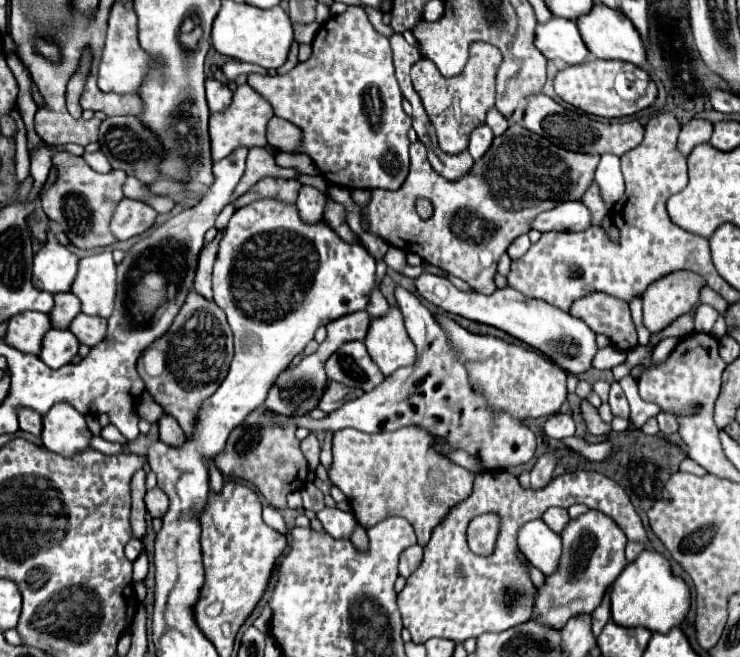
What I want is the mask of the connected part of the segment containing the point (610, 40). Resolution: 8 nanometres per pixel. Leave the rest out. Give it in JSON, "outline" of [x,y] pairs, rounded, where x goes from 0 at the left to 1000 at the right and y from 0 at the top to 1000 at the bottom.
{"outline":[[[808,5],[800,11],[800,17],[795,23],[786,23],[778,32],[778,38],[784,44],[789,65],[795,68],[795,75],[803,87],[808,87],[808,90],[838,90],[838,93],[857,96],[862,102],[868,102],[876,93],[870,62],[868,62],[865,50],[859,50],[859,41],[854,38],[854,32],[849,32],[849,26],[843,26],[843,20]]]}

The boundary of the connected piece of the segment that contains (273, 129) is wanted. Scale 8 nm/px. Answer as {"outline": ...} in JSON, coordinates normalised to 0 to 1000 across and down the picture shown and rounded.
{"outline":[[[368,178],[362,184],[362,218],[376,224],[377,230],[403,233],[408,218],[408,199],[392,184]]]}

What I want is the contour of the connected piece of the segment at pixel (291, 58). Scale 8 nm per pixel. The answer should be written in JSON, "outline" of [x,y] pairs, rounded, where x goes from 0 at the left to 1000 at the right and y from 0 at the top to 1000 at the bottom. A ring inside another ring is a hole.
{"outline":[[[397,62],[397,65],[395,65],[395,75],[392,75],[392,81],[389,81],[386,96],[384,96],[384,99],[381,99],[381,102],[378,102],[373,111],[376,111],[376,114],[389,111],[389,108],[392,108],[392,105],[395,105],[400,96],[403,96],[403,65]]]}

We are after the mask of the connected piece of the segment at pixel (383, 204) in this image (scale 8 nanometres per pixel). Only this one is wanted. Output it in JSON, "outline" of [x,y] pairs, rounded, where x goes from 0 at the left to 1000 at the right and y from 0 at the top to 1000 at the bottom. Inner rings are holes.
{"outline":[[[689,190],[686,199],[668,212],[659,233],[641,248],[641,257],[627,266],[622,275],[605,275],[595,269],[576,239],[576,224],[562,215],[554,221],[554,239],[557,239],[557,257],[546,275],[546,282],[538,291],[522,291],[522,288],[503,288],[497,312],[489,315],[489,327],[497,330],[497,352],[508,361],[516,361],[522,370],[549,379],[549,385],[565,385],[573,397],[581,403],[589,403],[614,422],[622,422],[630,428],[638,440],[646,446],[662,449],[670,443],[668,419],[673,416],[673,394],[684,385],[686,373],[714,355],[719,349],[719,333],[751,315],[759,306],[776,306],[781,297],[789,297],[789,288],[800,282],[803,260],[808,254],[811,236],[792,236],[792,233],[776,233],[765,230],[759,224],[746,221],[741,212],[714,199],[705,190]],[[565,303],[578,303],[586,315],[584,330],[570,333],[562,321]]]}

